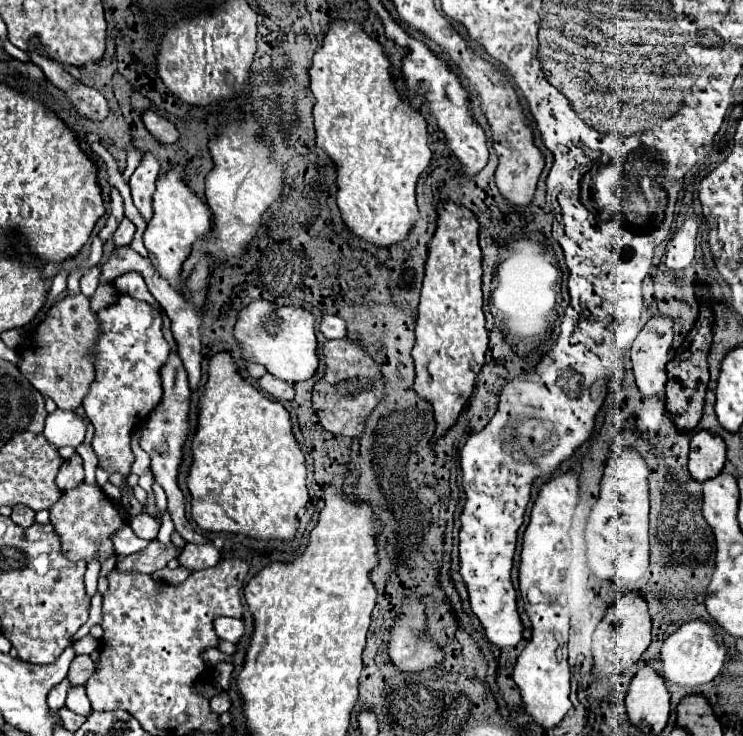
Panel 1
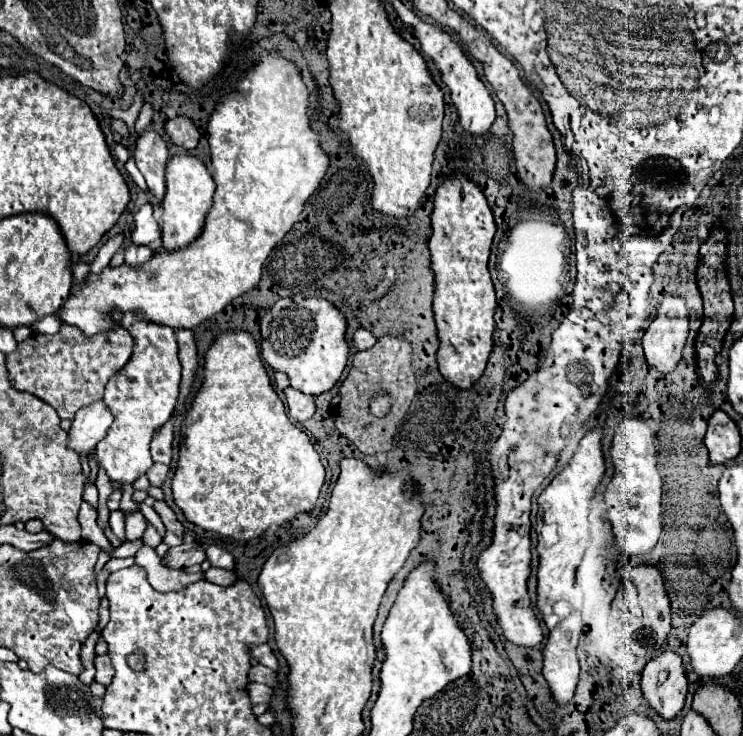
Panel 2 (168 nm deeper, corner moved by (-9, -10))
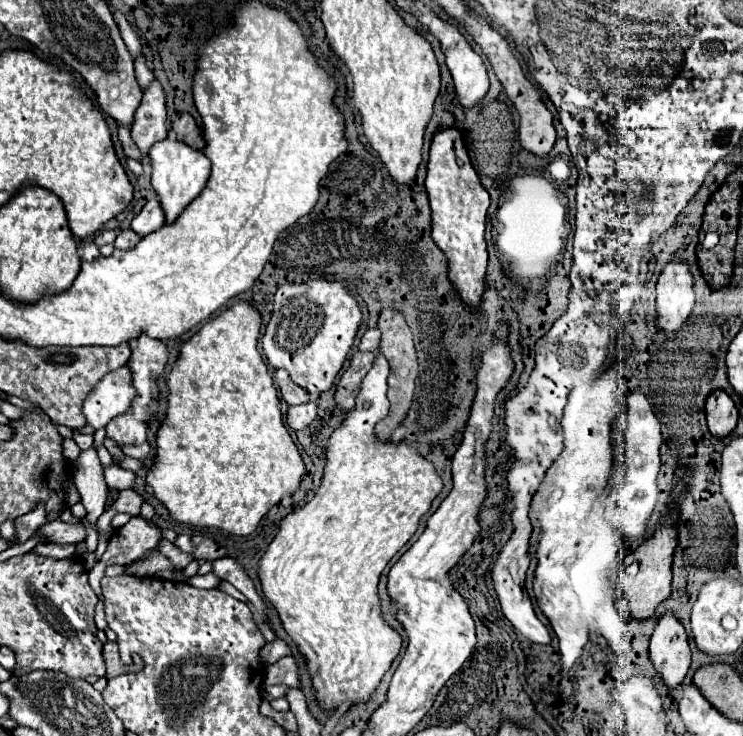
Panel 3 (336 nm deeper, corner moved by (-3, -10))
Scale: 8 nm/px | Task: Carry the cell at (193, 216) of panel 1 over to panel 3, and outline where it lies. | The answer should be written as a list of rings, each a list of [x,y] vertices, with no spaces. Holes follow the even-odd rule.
[[[170,131],[166,139],[152,145],[150,159],[152,159],[152,187],[160,197],[166,221],[172,223],[180,215],[180,211],[192,199],[196,199],[200,195],[200,191],[204,189],[204,185],[210,177],[210,159],[200,149],[194,149],[194,147],[178,141],[174,131]]]

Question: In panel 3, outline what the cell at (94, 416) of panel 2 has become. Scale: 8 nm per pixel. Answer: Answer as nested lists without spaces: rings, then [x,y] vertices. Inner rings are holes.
[[[128,365],[104,375],[92,389],[84,403],[84,415],[94,429],[106,427],[116,415],[126,413],[134,401],[136,389],[132,387],[132,373]]]

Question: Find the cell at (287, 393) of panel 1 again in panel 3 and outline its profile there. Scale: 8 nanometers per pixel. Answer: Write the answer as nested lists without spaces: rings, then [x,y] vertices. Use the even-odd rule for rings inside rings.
[[[308,401],[308,403],[302,403],[302,405],[294,405],[288,409],[286,413],[286,423],[292,431],[300,431],[304,427],[308,427],[314,417],[316,417],[316,403],[314,401]]]

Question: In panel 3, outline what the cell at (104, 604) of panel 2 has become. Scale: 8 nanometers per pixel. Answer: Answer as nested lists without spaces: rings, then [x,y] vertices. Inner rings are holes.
[[[132,517],[124,527],[116,529],[100,563],[88,573],[97,597],[104,601],[100,584],[108,565],[132,565],[140,559],[146,559],[152,551],[158,551],[162,539],[164,535],[160,529],[142,517]]]

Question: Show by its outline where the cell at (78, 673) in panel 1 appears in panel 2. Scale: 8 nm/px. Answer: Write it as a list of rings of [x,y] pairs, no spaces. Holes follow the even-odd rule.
[[[100,655],[94,659],[94,665],[96,665],[96,675],[94,675],[94,681],[96,683],[102,683],[102,685],[108,685],[112,681],[112,665],[108,663],[108,655]]]

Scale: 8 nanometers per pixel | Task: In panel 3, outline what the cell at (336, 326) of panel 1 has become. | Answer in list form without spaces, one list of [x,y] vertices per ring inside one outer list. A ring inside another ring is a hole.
[[[368,329],[362,335],[360,351],[374,353],[374,363],[362,379],[362,389],[356,405],[346,413],[346,419],[336,427],[326,443],[326,465],[320,489],[304,507],[286,515],[280,529],[260,561],[260,581],[264,595],[280,613],[286,633],[298,645],[308,661],[318,701],[326,711],[338,709],[342,703],[364,703],[378,687],[392,661],[402,647],[402,635],[384,621],[378,581],[390,559],[414,535],[418,521],[428,513],[432,501],[442,491],[444,483],[434,465],[424,459],[410,443],[380,441],[374,427],[386,417],[386,375],[388,363],[380,351],[380,331]]]

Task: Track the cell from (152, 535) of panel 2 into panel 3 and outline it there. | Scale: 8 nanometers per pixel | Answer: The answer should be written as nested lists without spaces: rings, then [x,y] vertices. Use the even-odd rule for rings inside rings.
[[[154,551],[150,557],[146,557],[146,559],[142,559],[142,561],[136,561],[136,563],[132,563],[132,565],[128,565],[126,571],[134,573],[134,575],[138,575],[138,577],[150,577],[150,575],[156,575],[158,571],[166,571],[170,563],[172,563],[172,561],[170,561],[166,555]]]

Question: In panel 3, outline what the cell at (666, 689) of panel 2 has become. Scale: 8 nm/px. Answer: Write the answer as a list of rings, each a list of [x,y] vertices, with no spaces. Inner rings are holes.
[[[666,611],[652,633],[650,641],[650,661],[654,669],[662,675],[668,689],[682,683],[690,667],[690,643],[684,625],[676,619],[672,611]]]

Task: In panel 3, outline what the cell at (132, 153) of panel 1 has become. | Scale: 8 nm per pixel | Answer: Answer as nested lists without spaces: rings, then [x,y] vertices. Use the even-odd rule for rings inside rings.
[[[140,53],[140,55],[138,55],[138,59],[134,61],[134,67],[136,67],[136,77],[138,77],[138,83],[140,83],[140,87],[144,89],[144,87],[146,87],[146,83],[150,83],[150,79],[152,79],[154,75],[152,75],[152,71],[148,69],[146,59],[144,59],[144,55],[142,55],[142,53]]]

